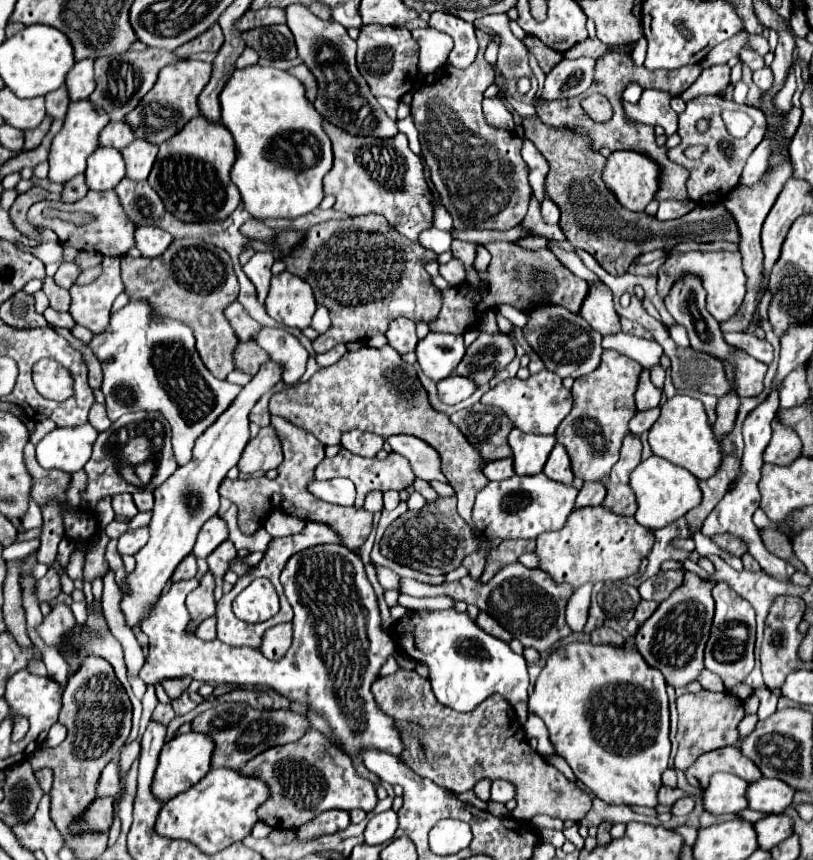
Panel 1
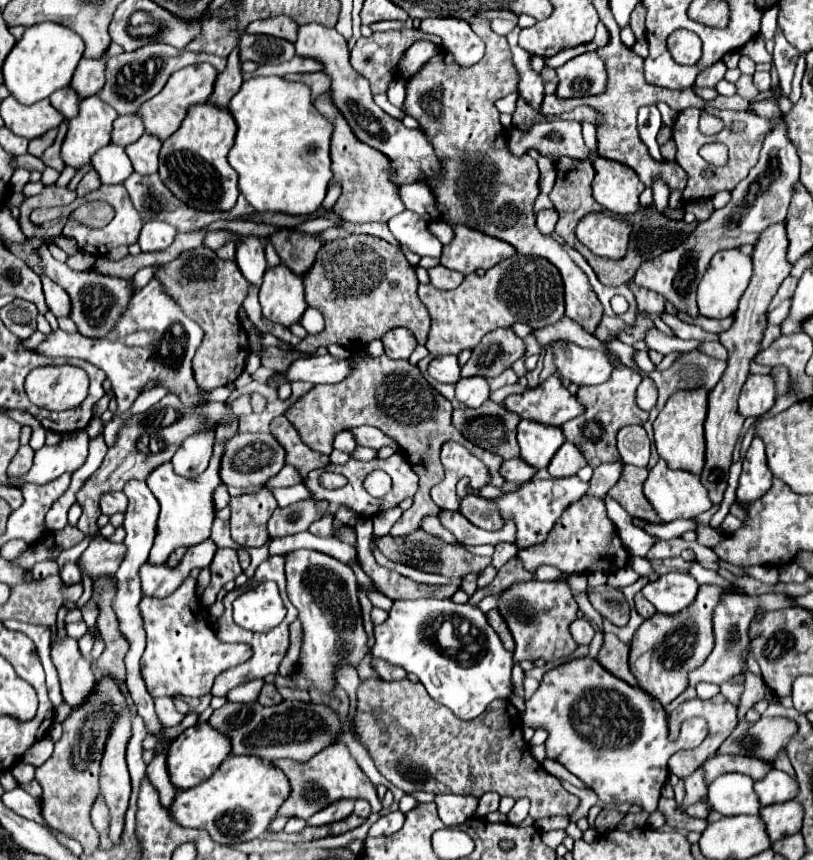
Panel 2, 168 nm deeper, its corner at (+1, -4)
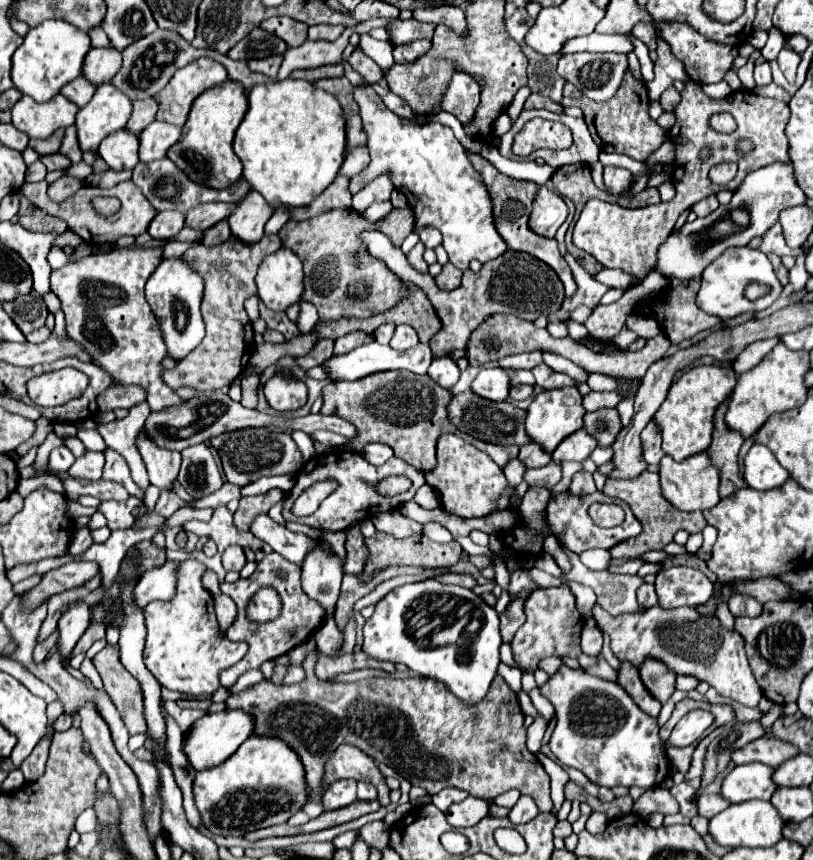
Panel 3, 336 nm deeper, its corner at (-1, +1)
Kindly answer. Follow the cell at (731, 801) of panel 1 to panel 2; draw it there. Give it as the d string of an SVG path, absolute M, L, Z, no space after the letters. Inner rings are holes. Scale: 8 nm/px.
M726 773L710 783L708 803L722 815L758 815L760 803L754 791L754 779L748 775Z

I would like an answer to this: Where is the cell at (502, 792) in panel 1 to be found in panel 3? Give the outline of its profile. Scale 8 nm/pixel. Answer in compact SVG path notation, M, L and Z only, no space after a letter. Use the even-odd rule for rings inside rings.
M470 796L468 800L458 802L456 806L452 806L452 810L448 810L448 814L446 814L446 820L454 828L472 826L472 824L480 822L484 816L488 816L488 810L490 810L490 800Z

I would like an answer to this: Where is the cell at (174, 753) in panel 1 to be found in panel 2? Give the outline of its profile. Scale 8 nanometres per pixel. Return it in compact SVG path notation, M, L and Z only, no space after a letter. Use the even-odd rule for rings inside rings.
M198 723L194 727L188 727L172 741L168 751L168 771L170 771L172 783L176 783L178 789L190 789L210 779L212 773L220 767L220 763L230 755L230 751L232 747L230 747L228 735L216 731L214 727L208 727L208 723Z

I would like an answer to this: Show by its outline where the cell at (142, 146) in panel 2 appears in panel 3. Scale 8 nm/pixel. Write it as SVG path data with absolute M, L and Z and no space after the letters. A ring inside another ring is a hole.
M152 122L144 132L138 134L140 138L140 162L154 162L166 156L166 150L176 144L180 138L180 126L168 126L166 122Z

